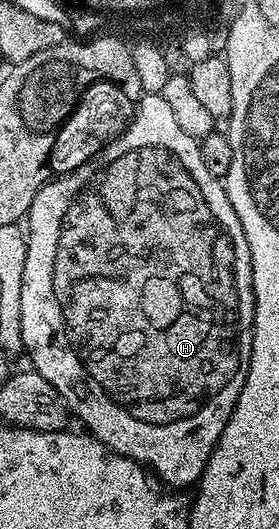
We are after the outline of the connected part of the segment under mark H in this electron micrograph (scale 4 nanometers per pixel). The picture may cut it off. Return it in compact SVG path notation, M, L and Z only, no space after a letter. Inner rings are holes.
M142 94L141 98L136 100L132 119L126 129L121 132L117 138L106 144L96 156L89 159L82 167L75 169L69 174L58 174L42 185L29 210L27 216L27 224L28 223L28 247L26 249L26 265L23 270L21 313L22 345L24 347L24 354L26 356L29 355L30 361L33 362L30 363L32 370L37 371L43 377L47 377L47 381L51 381L51 385L59 393L59 397L65 400L66 407L68 407L70 412L75 416L76 422L78 419L78 421L82 423L80 426L84 428L88 434L95 436L100 443L107 445L115 453L119 453L123 457L134 459L137 463L140 463L142 467L152 472L166 488L181 489L177 487L189 486L189 488L192 488L194 484L200 480L203 469L207 465L207 461L211 457L211 453L215 449L215 445L219 441L219 437L223 433L223 429L235 409L237 398L243 389L243 381L249 372L251 345L253 344L253 318L255 317L255 301L257 298L253 292L251 249L247 245L247 237L243 233L243 225L239 225L239 217L235 217L235 209L227 197L224 182L215 178L214 175L205 168L198 140L192 139L187 133L183 133L183 128L175 122L175 116L173 116L170 107L167 106L167 101L163 101L161 94Z

